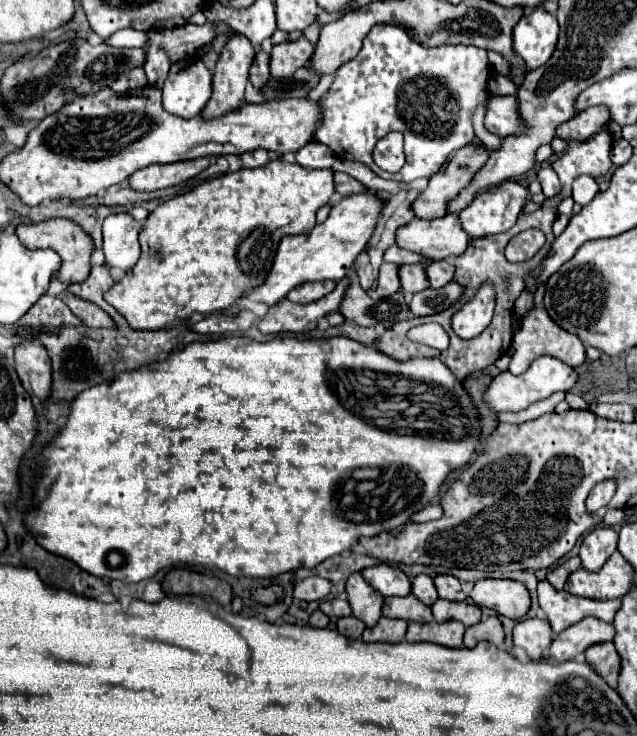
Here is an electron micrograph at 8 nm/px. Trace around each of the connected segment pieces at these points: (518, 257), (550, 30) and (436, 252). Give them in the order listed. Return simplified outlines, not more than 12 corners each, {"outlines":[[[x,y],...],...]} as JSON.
{"outlines":[[[539,229],[521,231],[509,241],[505,257],[527,261],[543,247]],[[539,7],[513,29],[513,51],[537,69],[559,39],[555,15]],[[457,215],[419,219],[397,231],[397,245],[429,261],[469,245]]]}

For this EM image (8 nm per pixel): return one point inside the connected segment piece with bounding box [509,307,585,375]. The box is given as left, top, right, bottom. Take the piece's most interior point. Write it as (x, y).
(537, 335)

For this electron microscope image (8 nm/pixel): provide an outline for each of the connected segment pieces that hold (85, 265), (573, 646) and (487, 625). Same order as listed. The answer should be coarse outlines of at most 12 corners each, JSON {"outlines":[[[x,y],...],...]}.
{"outlines":[[[71,219],[19,225],[29,249],[63,259],[57,279],[81,283],[91,271],[91,237]],[[595,617],[553,637],[549,657],[573,659],[587,647],[613,641],[615,627]],[[487,617],[467,627],[465,647],[479,641],[503,643],[503,627],[497,617]]]}

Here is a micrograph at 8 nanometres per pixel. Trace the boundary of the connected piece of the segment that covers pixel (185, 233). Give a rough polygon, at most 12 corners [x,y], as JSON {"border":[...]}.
{"border":[[271,159],[161,203],[103,297],[137,331],[235,305],[333,169]]}

